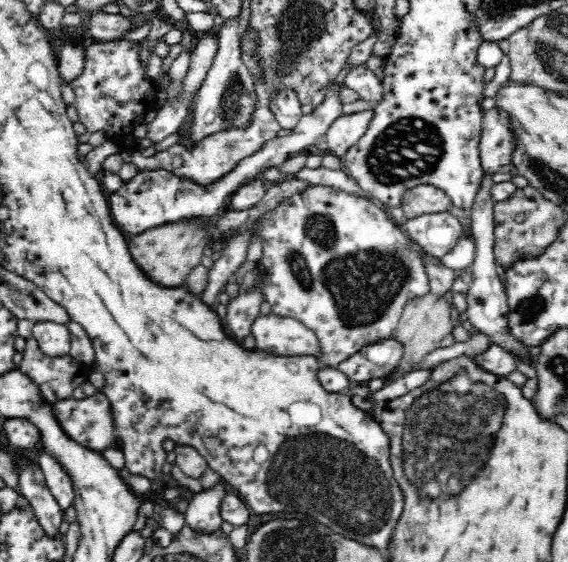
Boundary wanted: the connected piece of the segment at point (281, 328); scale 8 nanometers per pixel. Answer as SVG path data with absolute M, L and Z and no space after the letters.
M273 312L253 318L250 337L256 350L272 355L319 355L318 339L308 326Z

